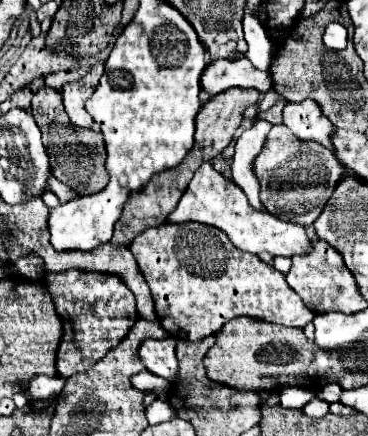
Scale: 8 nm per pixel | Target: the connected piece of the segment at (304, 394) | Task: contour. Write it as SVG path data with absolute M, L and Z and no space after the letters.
M292 386L279 391L279 403L284 408L302 408L310 401L310 389L305 387Z

